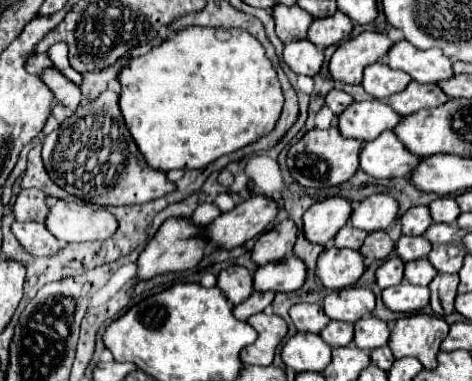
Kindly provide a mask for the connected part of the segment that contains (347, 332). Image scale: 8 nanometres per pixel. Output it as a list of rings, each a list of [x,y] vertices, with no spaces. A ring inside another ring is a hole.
[[[330,321],[326,329],[320,331],[320,337],[330,345],[330,347],[344,347],[352,343],[354,329],[350,323],[344,321]]]

